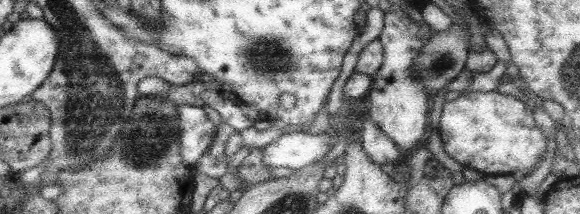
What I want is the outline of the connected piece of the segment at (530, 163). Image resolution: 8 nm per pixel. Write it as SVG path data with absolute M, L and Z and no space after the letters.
M499 90L462 93L452 102L442 104L437 134L440 135L444 152L463 167L485 175L528 175L543 158L547 140L534 124L532 110L512 96L504 96Z

